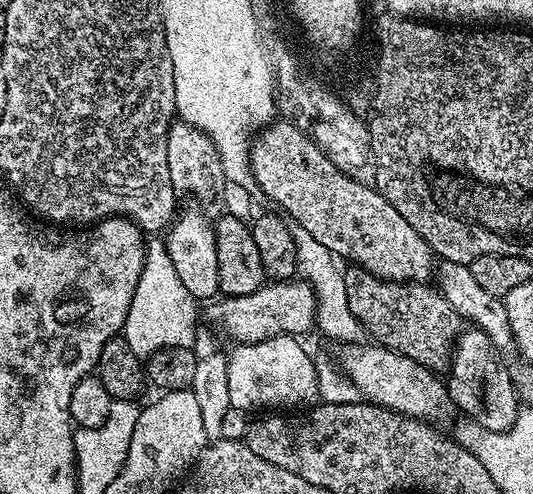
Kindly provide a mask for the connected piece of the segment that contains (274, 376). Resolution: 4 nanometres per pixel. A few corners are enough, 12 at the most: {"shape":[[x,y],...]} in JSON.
{"shape":[[279,335],[227,352],[230,405],[288,413],[318,399],[316,363]]}

